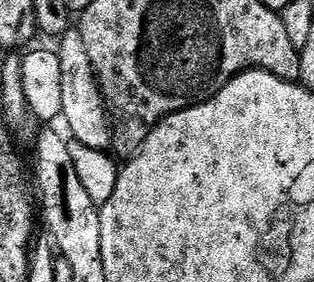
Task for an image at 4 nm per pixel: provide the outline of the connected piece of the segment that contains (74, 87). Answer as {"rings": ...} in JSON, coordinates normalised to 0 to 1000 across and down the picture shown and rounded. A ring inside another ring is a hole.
{"rings":[[[217,103],[185,142],[182,191],[194,216],[194,411],[226,461],[223,489],[258,514],[283,514],[283,528],[341,535],[354,514],[354,429],[341,415],[341,376],[328,365],[328,333],[296,245],[296,216],[283,216],[283,184],[271,177],[271,145],[258,145],[258,117],[245,103]]]}

